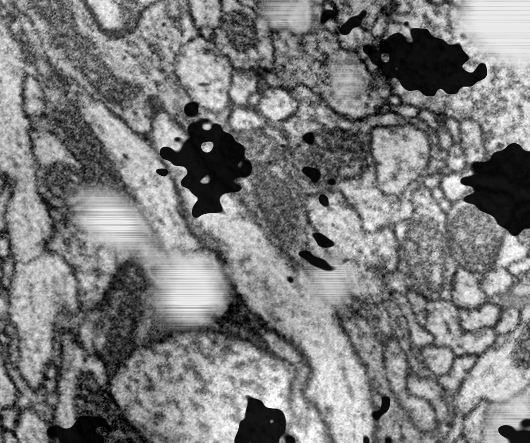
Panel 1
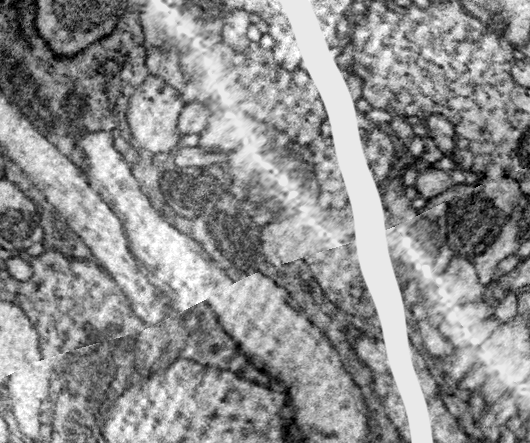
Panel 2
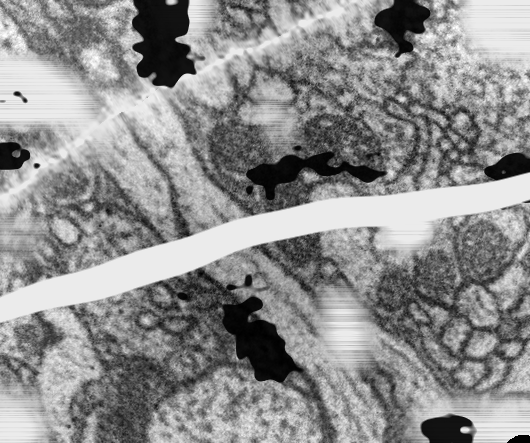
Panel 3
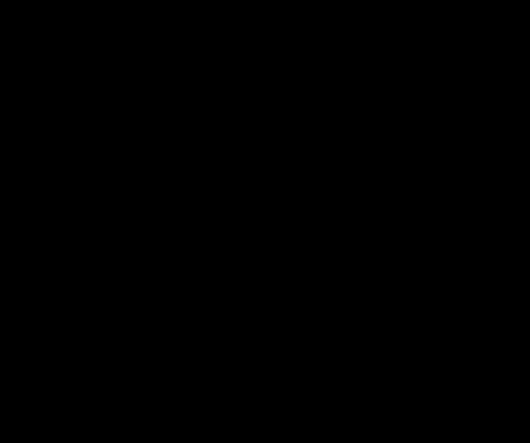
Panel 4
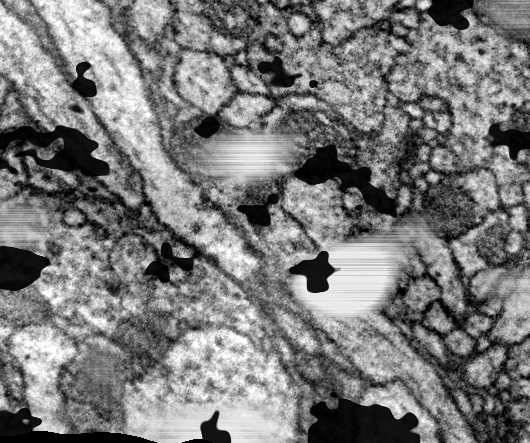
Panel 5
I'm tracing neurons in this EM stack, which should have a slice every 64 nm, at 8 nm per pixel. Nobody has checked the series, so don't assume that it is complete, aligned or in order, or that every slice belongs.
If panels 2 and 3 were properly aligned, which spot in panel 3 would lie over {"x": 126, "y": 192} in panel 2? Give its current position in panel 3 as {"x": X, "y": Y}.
{"x": 181, "y": 151}

